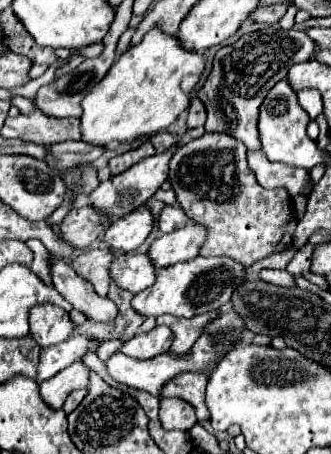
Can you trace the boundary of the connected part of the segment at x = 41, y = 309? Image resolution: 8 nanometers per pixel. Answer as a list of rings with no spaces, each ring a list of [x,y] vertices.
[[[50,303],[36,305],[34,309],[30,309],[28,323],[30,323],[32,337],[40,347],[58,345],[58,343],[66,341],[70,337],[70,333],[74,331],[74,325],[72,325],[68,313]]]

